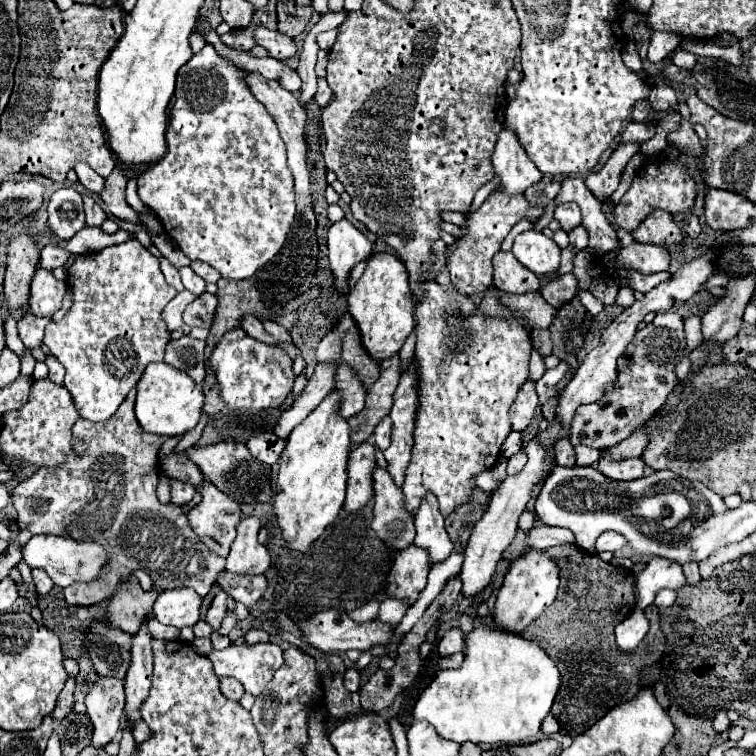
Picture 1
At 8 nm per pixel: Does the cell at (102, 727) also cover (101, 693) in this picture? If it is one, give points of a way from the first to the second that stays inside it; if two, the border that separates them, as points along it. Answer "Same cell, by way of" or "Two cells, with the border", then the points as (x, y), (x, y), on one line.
Same cell, by way of (101, 721)

